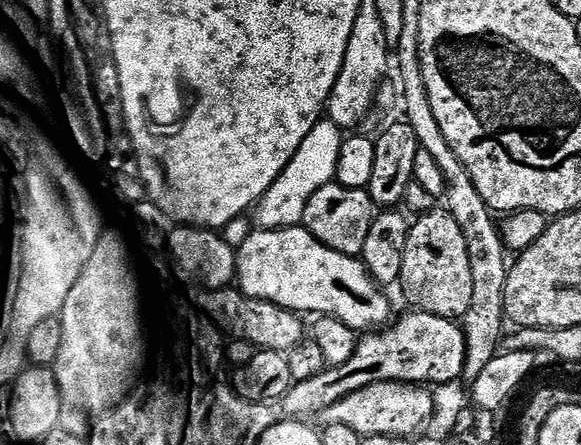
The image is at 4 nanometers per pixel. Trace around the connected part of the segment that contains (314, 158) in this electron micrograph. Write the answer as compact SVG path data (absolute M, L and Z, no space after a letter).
M322 119L316 124L292 162L284 168L284 174L260 198L260 229L288 229L291 225L299 225L305 220L303 217L308 213L308 204L311 203L312 197L314 201L320 190L333 184L337 178L336 168L342 164L341 153L345 140L342 129L329 119Z

